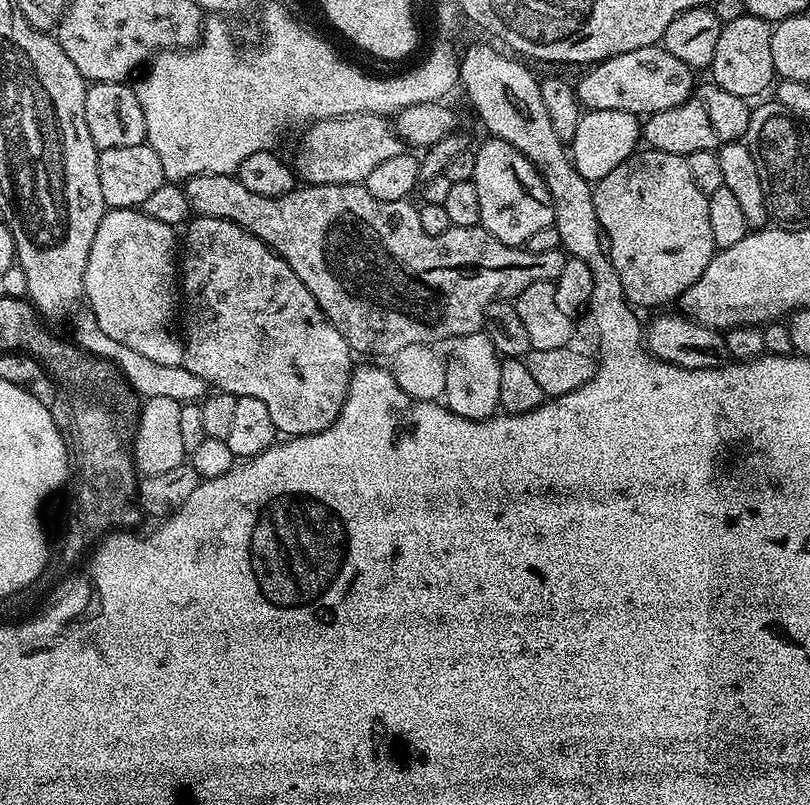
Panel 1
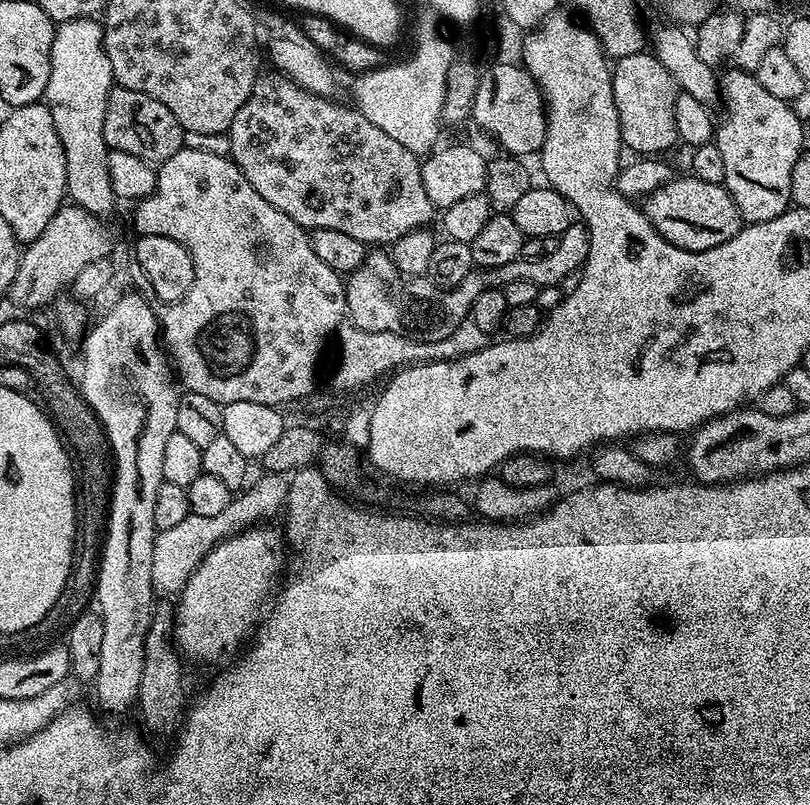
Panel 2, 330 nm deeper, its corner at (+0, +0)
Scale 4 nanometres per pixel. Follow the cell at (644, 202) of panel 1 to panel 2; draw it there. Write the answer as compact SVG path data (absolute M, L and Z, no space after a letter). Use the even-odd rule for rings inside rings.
M677 175L666 186L654 190L643 201L644 213L650 218L654 230L674 246L691 252L710 250L722 246L740 233L740 211L732 195L723 184L702 182L697 176Z

